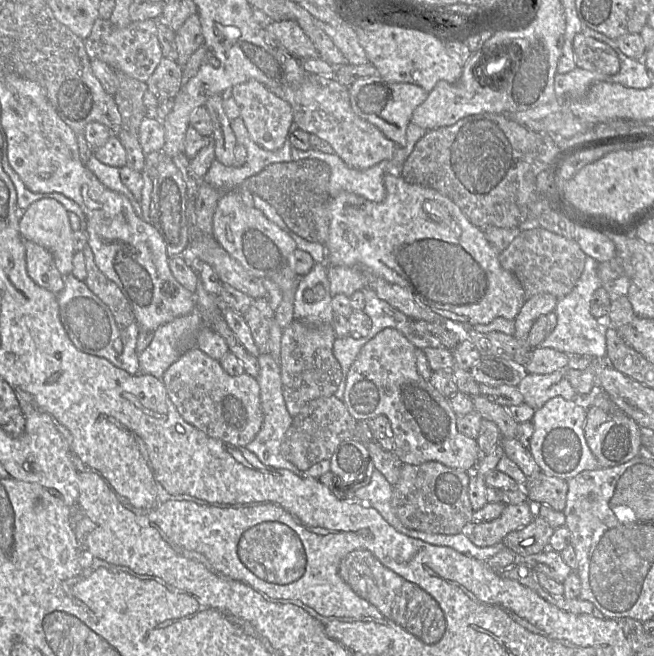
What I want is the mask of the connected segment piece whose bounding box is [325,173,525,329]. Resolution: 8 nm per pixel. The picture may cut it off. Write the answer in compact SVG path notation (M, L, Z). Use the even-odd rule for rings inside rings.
M390 173L384 176L384 186L386 197L380 203L346 191L330 200L329 234L325 243L327 264L366 268L405 288L420 306L468 329L489 324L496 318L515 320L525 302L524 289L515 275L501 266L501 252L489 243L484 231L474 226L450 198L432 188L410 184L400 174Z

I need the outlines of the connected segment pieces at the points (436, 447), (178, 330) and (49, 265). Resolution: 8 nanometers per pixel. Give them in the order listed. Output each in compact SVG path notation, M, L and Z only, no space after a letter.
M385 328L360 350L349 369L343 399L349 413L356 421L369 421L385 415L393 431L393 453L403 464L420 465L435 461L466 472L474 472L480 450L475 439L461 434L456 425L457 416L448 398L440 394L417 372L416 347L398 330Z
M198 307L189 314L175 318L156 329L149 346L139 354L139 373L149 374L161 379L165 371L182 355L196 347L199 330L202 326L202 317Z
M25 240L26 267L29 277L40 287L58 294L64 288L64 278L57 269L52 254L44 247Z

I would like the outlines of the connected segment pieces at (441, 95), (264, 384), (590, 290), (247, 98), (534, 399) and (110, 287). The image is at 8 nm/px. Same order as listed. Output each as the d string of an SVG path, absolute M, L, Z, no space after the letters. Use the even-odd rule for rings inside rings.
M480 49L476 52L473 52L468 61L463 65L462 74L458 82L451 84L441 80L435 85L435 87L428 93L425 101L413 111L411 123L414 123L419 127L429 131L439 127L451 126L458 120L467 116L483 113L503 114L503 109L510 109L510 101L505 101L505 97L507 96L507 83L504 81L502 85L494 85L491 83L491 80L488 80L483 75L485 63L489 61L489 58L496 55L486 57L485 61L482 63L482 60L479 59L479 52Z
M259 354L259 374L255 378L260 386L263 423L254 440L245 446L259 461L266 465L264 453L277 455L286 431L292 424L283 396L281 369L272 356Z
M586 256L584 270L573 290L559 299L555 307L557 324L553 331L537 347L551 348L568 355L583 355L597 359L606 359L606 329L603 320L594 318L590 312L593 293L603 284L597 275L598 262Z
M250 80L231 89L250 138L260 147L268 151L281 149L288 136L291 124L294 122L291 105L272 93L258 81Z
M561 368L551 374L523 374L517 387L524 403L536 411L557 396L565 400L577 399L578 395L567 379L567 371L567 368Z
M87 244L82 250L85 257L87 277L84 280L88 288L110 309L120 328L126 328L136 322L133 310L118 288L96 266L92 249Z

